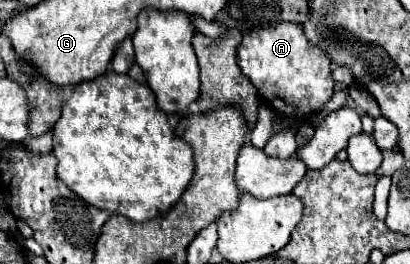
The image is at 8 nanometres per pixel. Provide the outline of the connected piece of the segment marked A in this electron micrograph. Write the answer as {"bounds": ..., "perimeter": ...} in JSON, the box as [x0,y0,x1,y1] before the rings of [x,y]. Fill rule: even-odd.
{"bounds":[236,23,334,121],"perimeter":[[[278,23],[268,29],[242,33],[236,59],[242,75],[250,79],[258,95],[266,99],[280,117],[306,121],[312,113],[318,113],[334,93],[332,61],[324,51],[308,43],[300,23]]]}

